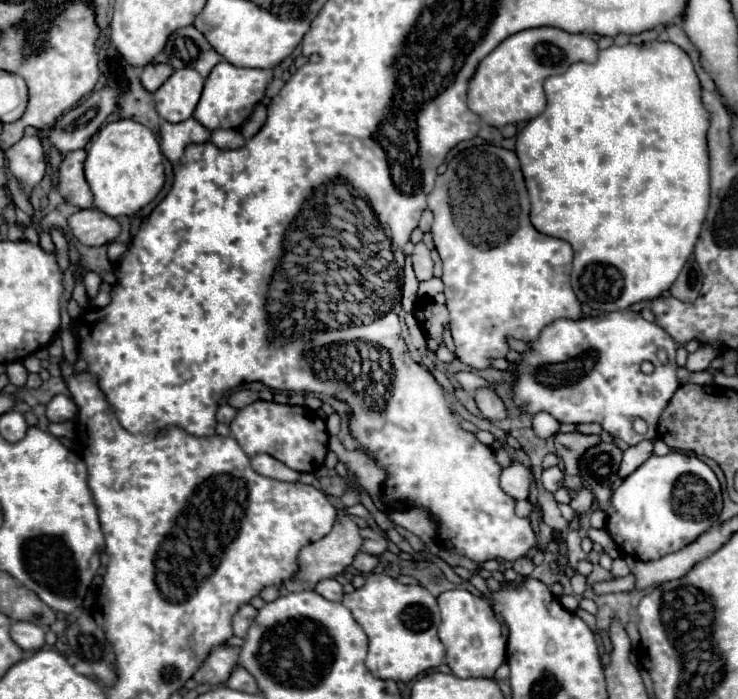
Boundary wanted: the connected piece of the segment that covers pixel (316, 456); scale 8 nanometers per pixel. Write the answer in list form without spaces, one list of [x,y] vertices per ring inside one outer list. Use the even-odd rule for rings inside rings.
[[[256,401],[244,409],[238,411],[236,421],[230,423],[232,435],[244,449],[248,457],[256,453],[268,453],[288,465],[290,469],[296,469],[300,473],[310,473],[312,471],[312,459],[314,459],[314,471],[322,467],[324,457],[328,453],[328,431],[324,419],[320,415],[296,407],[296,405],[280,405],[280,403],[270,403],[270,401]]]

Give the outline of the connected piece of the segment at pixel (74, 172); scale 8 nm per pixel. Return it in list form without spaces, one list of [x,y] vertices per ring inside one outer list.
[[[76,149],[70,151],[62,161],[60,161],[60,171],[58,171],[58,193],[72,205],[80,209],[92,207],[92,191],[84,179],[84,161],[86,161],[86,151]]]

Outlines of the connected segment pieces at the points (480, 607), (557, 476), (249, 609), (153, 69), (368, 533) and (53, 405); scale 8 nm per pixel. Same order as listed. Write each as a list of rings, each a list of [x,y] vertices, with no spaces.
[[[466,589],[444,591],[438,597],[442,623],[438,637],[446,647],[446,663],[456,677],[494,677],[496,669],[506,661],[506,641],[502,639],[500,623],[496,621],[486,599],[472,595]]]
[[[548,467],[544,469],[542,473],[542,485],[546,487],[546,491],[554,493],[556,489],[562,487],[562,479],[564,479],[564,473],[558,469],[558,467]]]
[[[242,605],[240,609],[238,609],[238,613],[234,615],[234,635],[238,635],[238,637],[246,637],[246,633],[248,633],[248,627],[250,627],[250,623],[254,621],[254,617],[256,617],[256,609],[252,607],[252,605]]]
[[[150,63],[142,69],[142,85],[150,93],[154,93],[172,73],[174,73],[174,67],[168,63]]]
[[[362,529],[360,531],[364,537],[364,551],[372,553],[372,555],[382,555],[388,549],[388,539],[372,529]]]
[[[54,395],[52,401],[46,405],[46,417],[52,423],[58,421],[70,421],[76,413],[76,405],[68,395]]]

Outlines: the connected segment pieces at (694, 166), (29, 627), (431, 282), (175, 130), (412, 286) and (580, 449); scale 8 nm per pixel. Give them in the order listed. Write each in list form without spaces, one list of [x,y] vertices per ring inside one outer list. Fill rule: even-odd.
[[[652,41],[642,45],[628,43],[624,47],[612,45],[598,53],[596,63],[578,61],[570,65],[566,73],[548,77],[544,81],[544,91],[548,99],[546,109],[538,117],[530,119],[516,139],[516,155],[522,165],[522,173],[532,203],[532,211],[530,211],[532,225],[540,233],[564,239],[572,245],[574,249],[572,287],[576,297],[582,303],[588,303],[592,309],[604,313],[620,311],[632,307],[634,303],[660,297],[670,289],[670,285],[676,281],[678,273],[682,271],[684,263],[690,259],[702,229],[702,221],[706,219],[708,197],[710,197],[710,167],[708,167],[708,143],[706,143],[710,113],[702,103],[702,85],[698,81],[690,57],[678,45],[662,43],[662,41]]]
[[[14,621],[10,627],[10,637],[24,651],[38,651],[44,645],[44,629],[26,621]]]
[[[436,277],[428,279],[428,281],[422,281],[420,283],[420,297],[434,297],[436,293],[440,293],[444,289],[444,283]]]
[[[194,117],[182,121],[182,123],[162,123],[160,127],[160,137],[162,137],[162,153],[166,159],[176,167],[184,159],[184,149],[192,143],[208,143],[210,141],[210,131],[200,125]]]
[[[411,256],[405,258],[402,286],[402,307],[404,311],[412,311],[418,301],[418,279],[412,269]]]
[[[556,433],[556,455],[562,457],[568,475],[578,475],[578,463],[586,449],[600,443],[600,435],[582,433]]]

